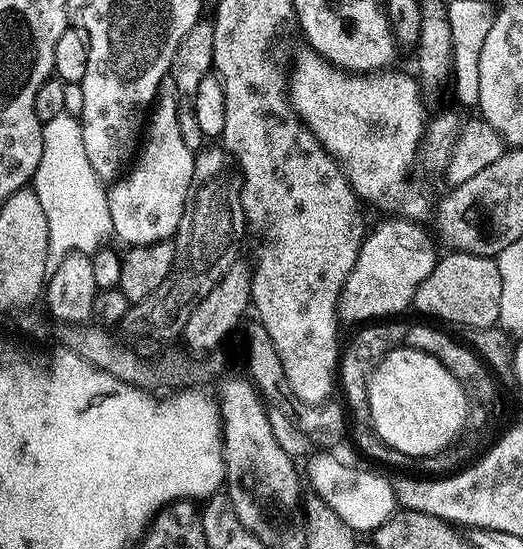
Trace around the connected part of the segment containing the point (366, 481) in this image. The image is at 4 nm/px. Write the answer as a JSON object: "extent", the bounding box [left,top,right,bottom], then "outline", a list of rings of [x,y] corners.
{"extent":[308,452,397,533],"outline":[[[320,452],[309,457],[308,478],[313,493],[335,510],[355,533],[378,529],[397,509],[393,483],[382,475],[340,462],[333,453]]]}

